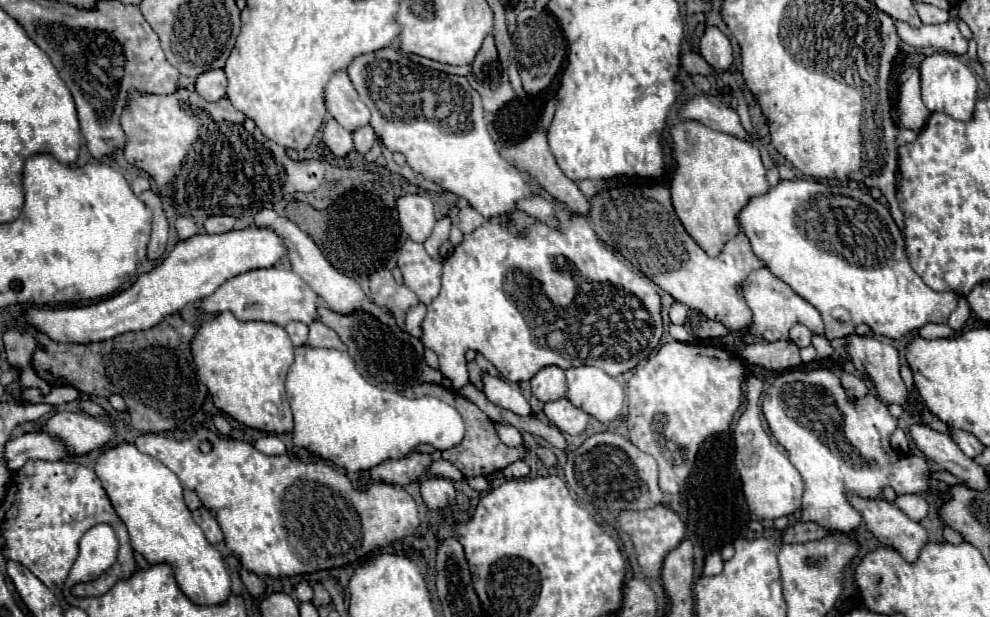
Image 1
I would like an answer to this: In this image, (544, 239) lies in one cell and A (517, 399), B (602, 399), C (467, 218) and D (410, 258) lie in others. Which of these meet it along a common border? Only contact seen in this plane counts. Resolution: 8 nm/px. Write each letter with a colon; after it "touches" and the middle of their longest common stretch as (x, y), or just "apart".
A: touches (508, 381)
B: touches (590, 365)
C: touches (475, 229)
D: touches (441, 282)

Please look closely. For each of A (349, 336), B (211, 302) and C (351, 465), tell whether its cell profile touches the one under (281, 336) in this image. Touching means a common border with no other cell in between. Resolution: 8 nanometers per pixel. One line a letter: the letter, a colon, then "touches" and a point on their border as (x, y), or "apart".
A: apart
B: touches (246, 320)
C: touches (285, 390)

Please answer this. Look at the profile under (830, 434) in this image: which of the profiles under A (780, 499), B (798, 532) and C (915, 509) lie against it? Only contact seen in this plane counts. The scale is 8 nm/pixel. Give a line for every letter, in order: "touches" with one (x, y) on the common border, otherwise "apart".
A: touches (794, 467)
B: touches (815, 523)
C: touches (909, 493)

